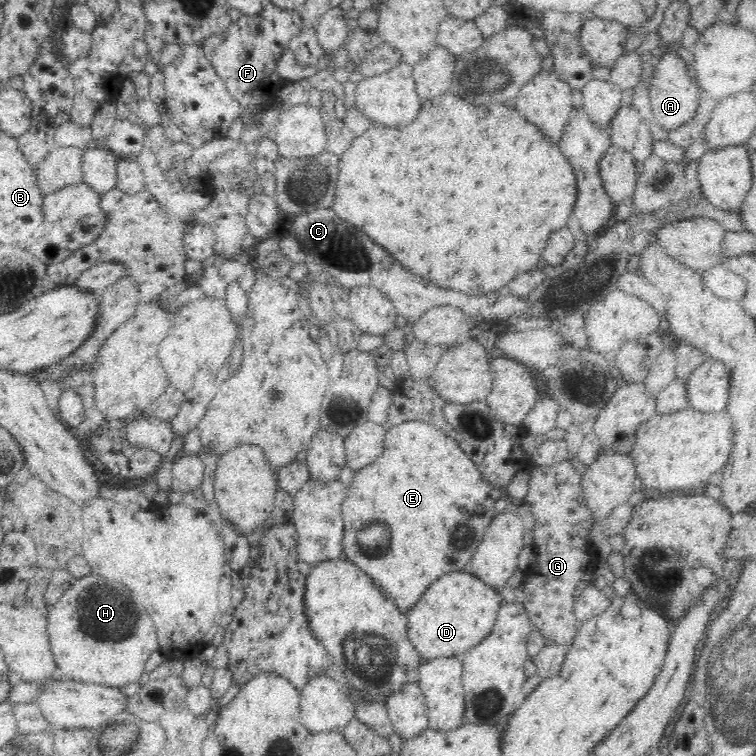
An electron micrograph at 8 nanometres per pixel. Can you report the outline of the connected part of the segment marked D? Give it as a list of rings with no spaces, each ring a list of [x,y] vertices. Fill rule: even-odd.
[[[446,574],[436,584],[428,586],[414,608],[404,613],[408,614],[408,638],[418,654],[428,660],[462,654],[480,644],[492,632],[496,612],[504,604],[502,600],[504,596],[500,596],[496,588],[484,584],[484,581],[472,574]]]

